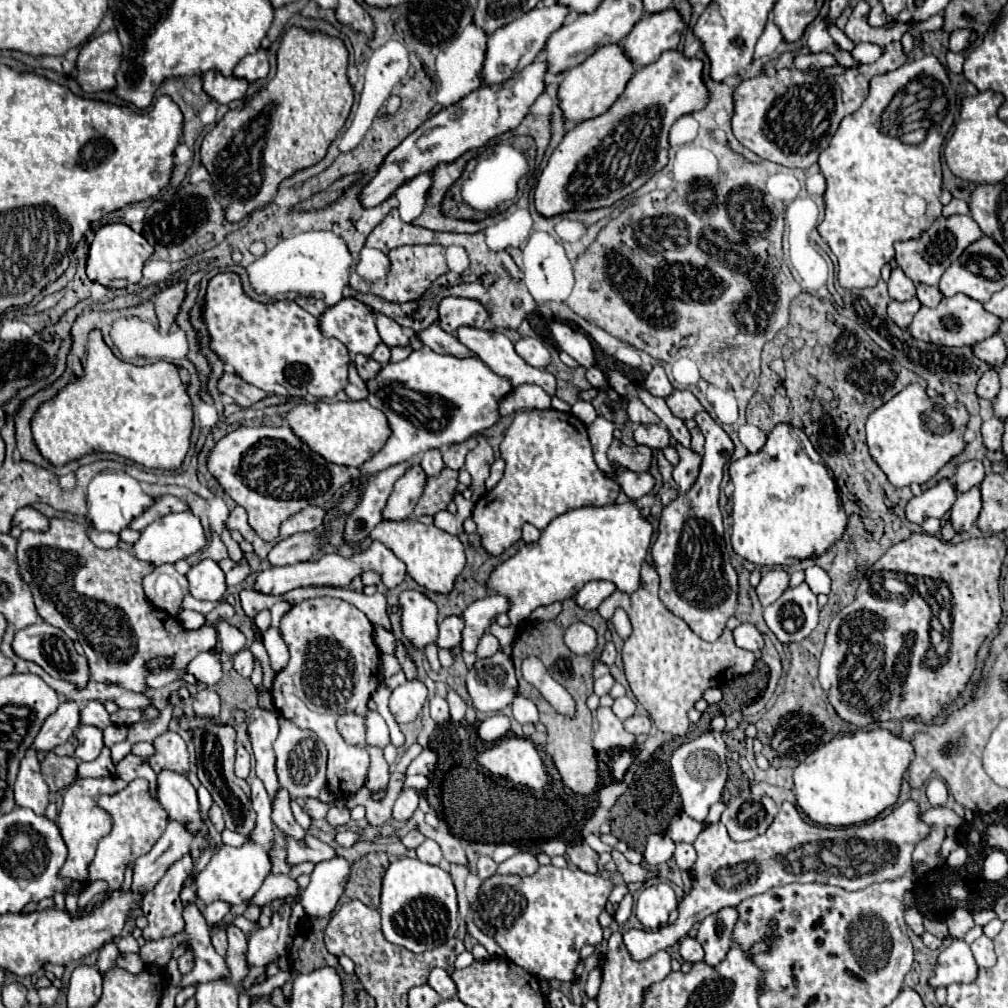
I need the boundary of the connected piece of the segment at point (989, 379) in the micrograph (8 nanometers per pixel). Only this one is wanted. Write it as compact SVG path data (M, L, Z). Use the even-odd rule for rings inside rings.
M989 369L981 375L979 385L977 385L977 395L985 397L985 399L995 399L995 395L999 393L1001 383L999 383L999 375L995 369Z

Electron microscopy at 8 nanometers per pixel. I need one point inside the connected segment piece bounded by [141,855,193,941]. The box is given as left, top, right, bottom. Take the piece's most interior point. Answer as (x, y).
(164, 911)

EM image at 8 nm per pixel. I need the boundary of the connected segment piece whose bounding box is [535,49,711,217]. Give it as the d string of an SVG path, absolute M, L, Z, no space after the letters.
M665 51L655 63L639 67L629 79L619 99L599 117L577 123L543 169L535 207L545 217L565 211L587 211L613 205L621 197L637 191L657 171L667 165L669 129L685 113L703 109L711 93L703 81L703 61L685 57L681 51Z

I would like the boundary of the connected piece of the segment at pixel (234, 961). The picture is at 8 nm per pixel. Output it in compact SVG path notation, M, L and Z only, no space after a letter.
M227 925L227 937L229 937L229 949L227 949L227 967L231 971L231 981L239 987L243 977L247 975L249 967L245 961L245 953L247 953L247 937L245 933L235 927L235 925Z

